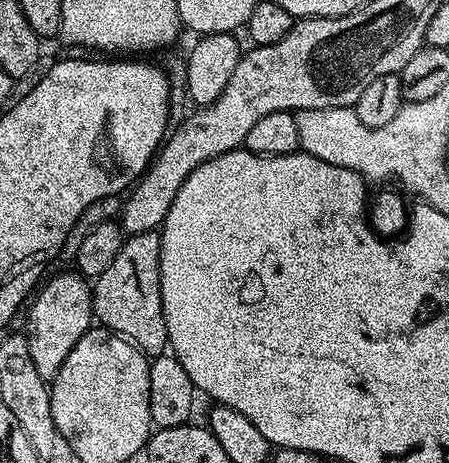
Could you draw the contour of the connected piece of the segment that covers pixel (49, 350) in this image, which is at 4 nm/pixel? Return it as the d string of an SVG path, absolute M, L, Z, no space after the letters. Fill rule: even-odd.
M73 270L61 272L58 276L51 276L40 285L39 291L32 297L31 303L28 305L30 308L27 335L31 362L35 362L35 370L39 370L39 374L46 382L52 381L53 377L57 375L67 354L71 354L75 342L79 342L79 338L83 338L83 334L89 331L95 320L93 289L90 281Z

